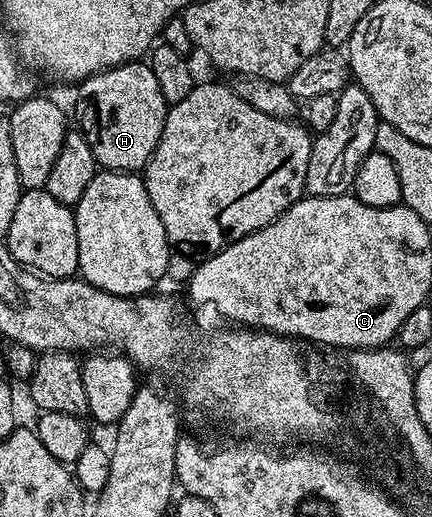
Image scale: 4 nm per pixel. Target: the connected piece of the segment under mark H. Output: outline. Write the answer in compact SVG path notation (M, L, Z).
M149 63L118 64L107 72L94 73L77 88L77 127L86 135L99 165L112 172L137 173L145 169L160 142L168 107Z

